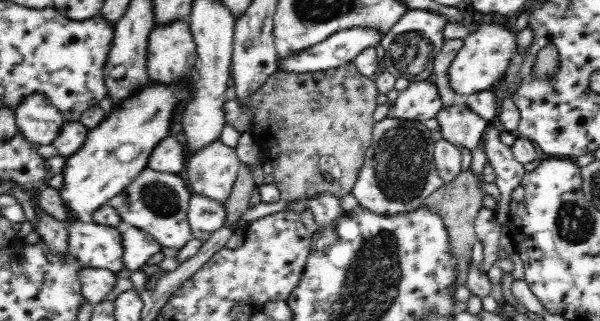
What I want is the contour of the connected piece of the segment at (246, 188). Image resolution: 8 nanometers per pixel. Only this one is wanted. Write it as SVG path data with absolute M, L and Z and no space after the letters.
M244 164L241 165L241 171L238 172L234 189L232 189L232 193L230 193L230 197L224 205L225 222L223 225L226 227L236 225L249 209L248 199L250 199L253 187L256 186L251 173L250 168L246 168Z

